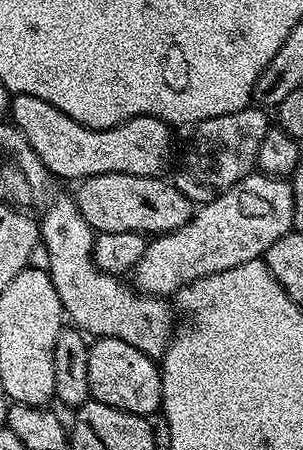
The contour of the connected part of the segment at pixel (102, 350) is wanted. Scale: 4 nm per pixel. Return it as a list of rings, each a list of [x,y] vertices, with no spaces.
[[[94,338],[87,357],[87,385],[90,396],[103,405],[123,409],[132,415],[153,417],[161,411],[161,368],[135,345],[118,339]]]

